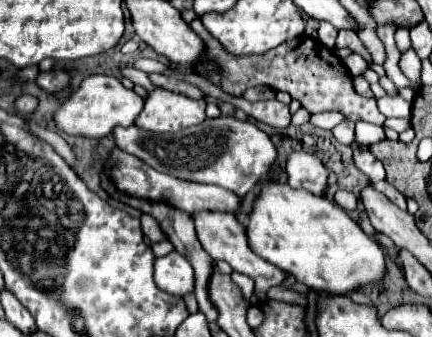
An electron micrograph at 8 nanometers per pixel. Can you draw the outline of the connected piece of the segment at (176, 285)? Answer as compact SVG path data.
M170 252L168 256L156 258L154 280L160 290L172 296L182 298L194 292L194 270L190 268L190 262L178 252Z

